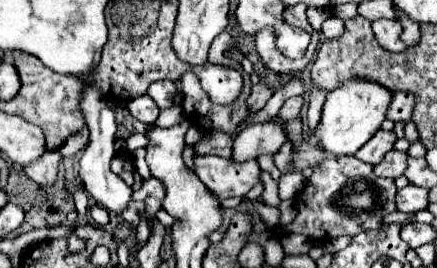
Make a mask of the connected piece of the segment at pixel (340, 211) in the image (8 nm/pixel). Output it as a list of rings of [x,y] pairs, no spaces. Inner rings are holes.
[[[324,159],[314,167],[312,177],[308,179],[304,191],[298,195],[298,215],[284,227],[286,233],[302,233],[310,239],[332,241],[342,235],[358,235],[360,231],[376,229],[384,215],[394,213],[396,185],[392,179],[382,179],[372,175],[372,165],[356,159]],[[368,207],[368,209],[366,209]]]

